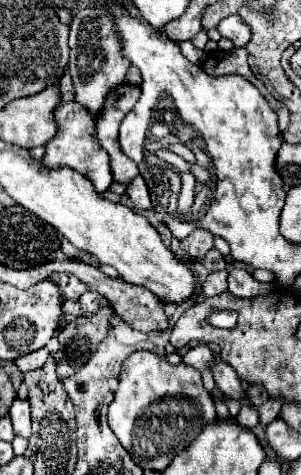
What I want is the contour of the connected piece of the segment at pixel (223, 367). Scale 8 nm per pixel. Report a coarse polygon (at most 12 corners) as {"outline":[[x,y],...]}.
{"outline":[[223,360],[211,362],[213,380],[229,398],[245,398],[241,378]]}

